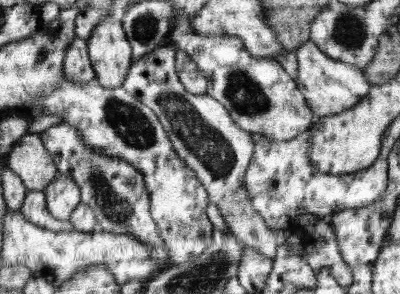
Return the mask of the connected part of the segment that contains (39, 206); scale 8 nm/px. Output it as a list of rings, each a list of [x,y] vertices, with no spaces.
[[[29,191],[19,210],[25,219],[39,227],[56,232],[75,230],[71,220],[57,219],[51,214],[47,206],[47,196],[42,191]]]

